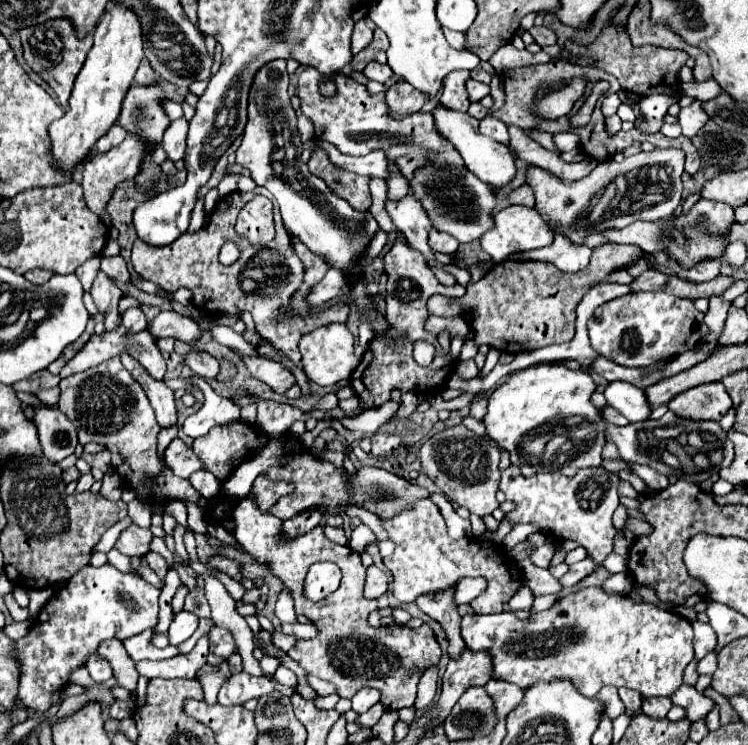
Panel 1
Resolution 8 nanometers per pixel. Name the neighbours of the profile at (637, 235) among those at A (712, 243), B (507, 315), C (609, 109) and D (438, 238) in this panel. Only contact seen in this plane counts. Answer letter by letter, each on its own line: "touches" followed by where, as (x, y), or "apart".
A: touches (660, 237)
B: touches (629, 244)
C: apart
D: apart

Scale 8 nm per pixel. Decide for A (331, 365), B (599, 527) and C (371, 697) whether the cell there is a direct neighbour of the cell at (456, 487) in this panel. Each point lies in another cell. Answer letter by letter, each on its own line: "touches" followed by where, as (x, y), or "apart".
A: apart
B: touches (500, 479)
C: apart

